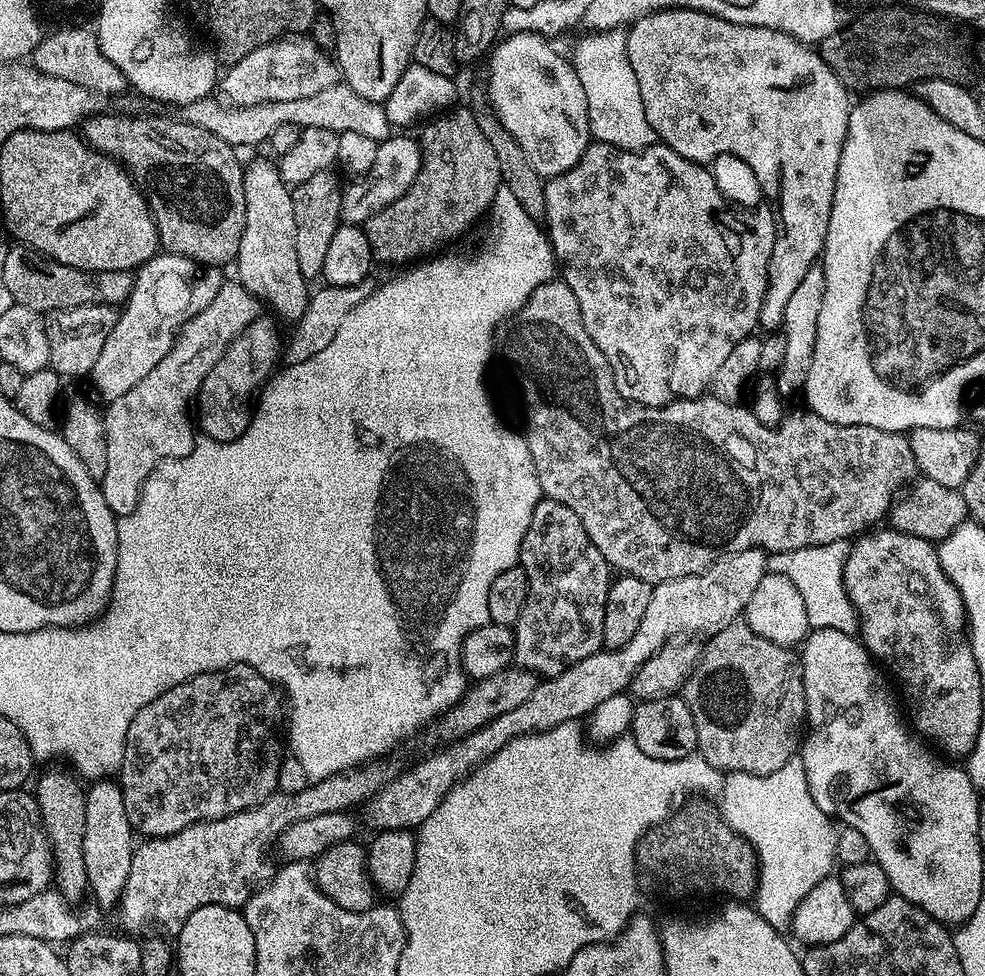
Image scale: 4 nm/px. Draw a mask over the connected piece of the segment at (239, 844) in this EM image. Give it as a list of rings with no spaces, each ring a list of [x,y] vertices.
[[[376,762],[362,764],[355,770],[339,772],[324,780],[309,783],[297,793],[277,790],[261,802],[259,808],[230,814],[221,820],[204,820],[201,824],[192,824],[172,836],[157,836],[140,842],[144,844],[137,843],[130,862],[130,878],[126,878],[124,894],[118,905],[118,913],[120,912],[121,918],[124,919],[125,926],[144,928],[147,924],[156,922],[166,928],[179,930],[186,918],[190,918],[190,914],[194,914],[194,910],[202,906],[221,904],[227,908],[239,909],[247,904],[248,899],[264,887],[266,882],[271,881],[274,875],[274,867],[272,868],[271,862],[268,861],[268,847],[271,849],[277,843],[277,837],[283,829],[300,819],[331,812],[348,812],[352,807],[361,805],[360,796],[368,800],[386,783],[384,772],[378,765]]]

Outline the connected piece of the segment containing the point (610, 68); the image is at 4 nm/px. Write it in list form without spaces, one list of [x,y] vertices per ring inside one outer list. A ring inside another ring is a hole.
[[[620,30],[593,31],[577,46],[570,63],[586,94],[588,126],[594,130],[595,139],[627,152],[649,148],[654,142],[654,133],[650,122],[646,122],[638,78],[634,78],[634,66],[630,66],[627,35]]]

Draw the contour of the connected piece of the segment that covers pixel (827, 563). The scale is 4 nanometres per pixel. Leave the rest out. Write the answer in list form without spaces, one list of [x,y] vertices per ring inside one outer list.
[[[839,540],[830,542],[826,546],[774,552],[768,556],[767,571],[782,574],[790,578],[794,586],[798,586],[798,594],[802,594],[802,606],[806,606],[809,629],[829,628],[842,630],[851,636],[857,635],[856,611],[844,590],[844,560],[848,556],[848,550],[849,545]]]

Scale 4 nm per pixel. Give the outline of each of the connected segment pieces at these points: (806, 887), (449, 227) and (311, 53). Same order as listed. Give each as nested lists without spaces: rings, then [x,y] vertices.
[[[801,755],[792,756],[782,771],[782,794],[770,794],[770,822],[766,822],[766,830],[756,830],[752,848],[757,852],[758,875],[754,893],[754,907],[770,926],[787,933],[792,925],[792,915],[802,898],[822,880],[831,875],[832,866],[837,861],[838,828],[835,821],[814,802],[809,790],[809,782],[805,774],[805,764]]]
[[[453,107],[429,119],[423,125],[425,128],[420,153],[420,173],[416,175],[406,194],[402,194],[402,198],[390,202],[386,210],[374,214],[368,219],[367,224],[363,225],[364,233],[368,235],[372,247],[373,257],[379,263],[381,260],[384,264],[407,265],[409,262],[431,257],[435,253],[432,252],[435,248],[440,248],[443,244],[450,243],[455,236],[462,235],[483,212],[485,215],[491,209],[496,192],[502,186],[498,158],[494,158],[494,149],[490,142],[486,142],[486,134],[482,134],[478,122],[474,122],[471,107],[460,107]]]
[[[281,38],[272,40],[258,50],[250,50],[246,58],[231,65],[223,73],[222,88],[235,105],[265,104],[271,100],[310,98],[318,90],[326,90],[337,83],[338,65],[327,51],[319,48],[310,38]]]

